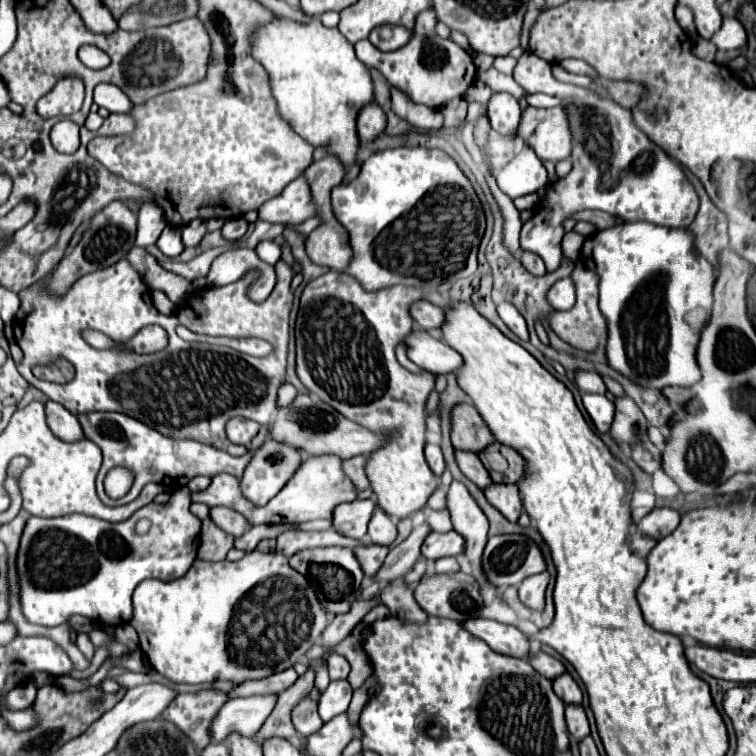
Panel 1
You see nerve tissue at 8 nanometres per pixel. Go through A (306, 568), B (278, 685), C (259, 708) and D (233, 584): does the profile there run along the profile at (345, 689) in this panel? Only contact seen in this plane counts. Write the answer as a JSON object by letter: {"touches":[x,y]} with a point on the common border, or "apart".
{"A":"apart","B":"apart","C":"apart","D":"apart"}

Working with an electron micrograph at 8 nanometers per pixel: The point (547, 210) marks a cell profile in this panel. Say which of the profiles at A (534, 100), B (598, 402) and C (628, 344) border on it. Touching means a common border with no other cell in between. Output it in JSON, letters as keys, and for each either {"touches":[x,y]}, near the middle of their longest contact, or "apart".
{"A":{"touches":[548,94]},"B":"apart","C":{"touches":[654,223]}}

